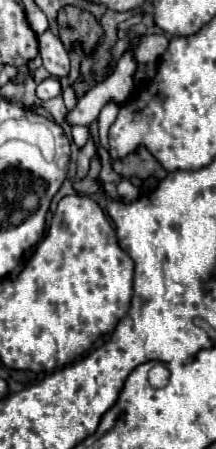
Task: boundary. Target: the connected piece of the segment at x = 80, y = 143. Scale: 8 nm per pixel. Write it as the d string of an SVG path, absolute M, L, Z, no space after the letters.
M75 125L71 127L71 134L74 143L78 148L83 147L89 137L88 128L86 126Z

